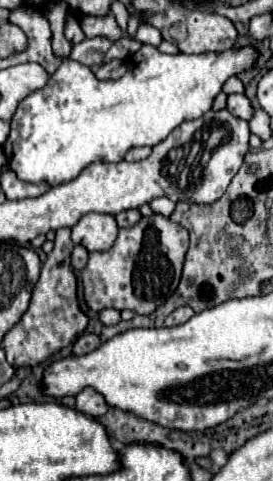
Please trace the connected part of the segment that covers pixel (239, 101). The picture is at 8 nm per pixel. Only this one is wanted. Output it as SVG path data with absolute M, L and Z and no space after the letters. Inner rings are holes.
M229 95L227 99L227 109L239 117L239 119L245 119L245 121L251 121L253 113L255 113L255 107L253 103L245 97L245 95Z

